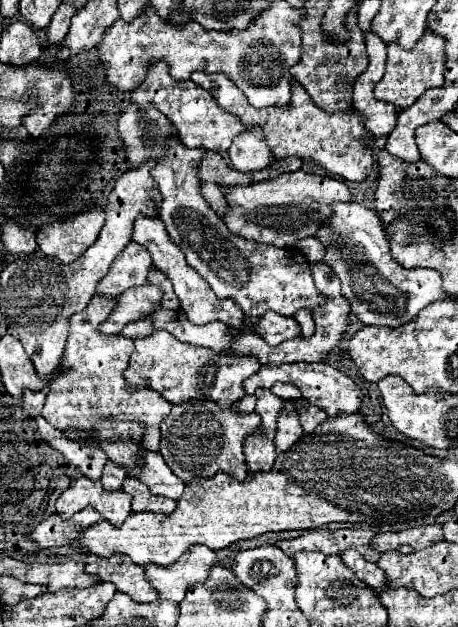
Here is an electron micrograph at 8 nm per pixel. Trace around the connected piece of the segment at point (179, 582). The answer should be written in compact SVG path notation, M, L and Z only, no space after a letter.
M193 545L171 567L149 565L145 573L161 599L181 603L191 585L207 581L213 565L217 565L217 553L205 545Z

